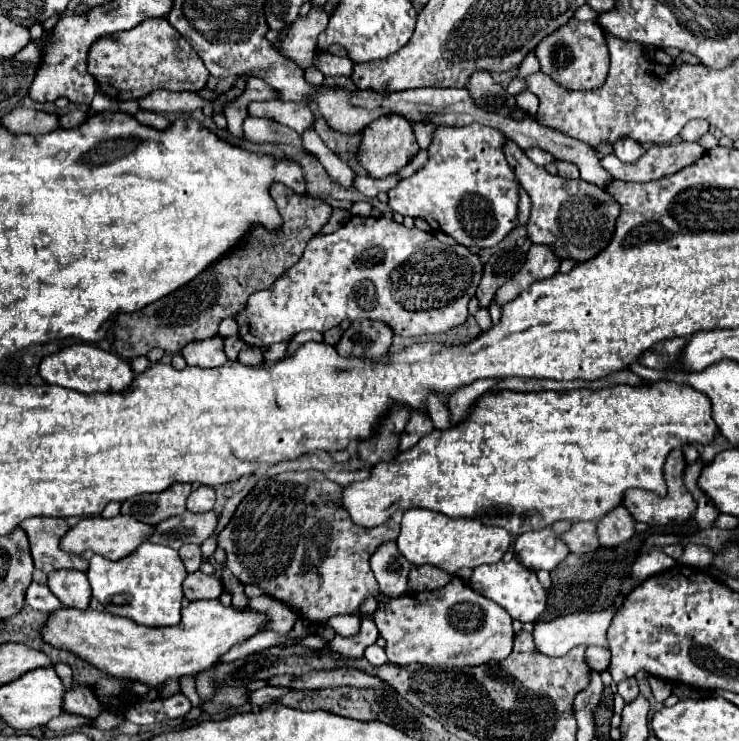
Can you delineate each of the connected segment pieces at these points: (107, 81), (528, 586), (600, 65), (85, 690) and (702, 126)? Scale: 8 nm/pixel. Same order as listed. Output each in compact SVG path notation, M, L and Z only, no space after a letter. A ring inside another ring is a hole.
M146 19L144 23L138 23L138 27L132 27L128 31L118 31L116 35L100 37L88 51L88 71L92 71L100 93L114 101L138 101L146 97L148 93L156 89L166 91L198 91L206 87L208 81L208 69L198 57L198 53L192 49L192 45L168 23L168 19Z
M512 559L508 563L498 561L498 563L492 563L492 565L480 565L480 567L474 569L474 573L472 573L472 577L470 577L468 583L470 583L470 587L476 593L480 593L480 595L484 595L484 597L488 597L492 601L496 601L498 605L502 605L510 613L512 619L518 619L522 623L536 621L538 615L546 607L546 591L542 589L536 573L528 571L516 559Z
M570 21L536 47L540 69L566 89L598 89L608 73L608 47L602 29L594 21Z
M78 685L74 689L68 689L66 711L96 719L102 713L102 705L98 703L98 699L94 697L94 693L88 685Z
M694 119L690 120L682 131L680 131L680 139L682 141L700 141L700 137L704 133L708 133L709 123L706 120Z

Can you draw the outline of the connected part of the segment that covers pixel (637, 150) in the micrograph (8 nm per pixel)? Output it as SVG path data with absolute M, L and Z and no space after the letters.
M624 137L624 139L620 139L620 141L614 143L614 153L616 153L616 157L618 157L622 163L632 163L632 161L636 161L636 159L642 157L644 149L642 149L642 145L636 143L634 139Z

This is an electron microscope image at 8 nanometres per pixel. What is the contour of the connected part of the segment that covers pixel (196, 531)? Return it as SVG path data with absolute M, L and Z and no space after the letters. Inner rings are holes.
M184 511L182 515L176 515L172 519L166 519L158 525L154 525L154 535L148 537L148 541L166 545L172 549L180 549L180 545L196 543L202 545L216 527L218 515L214 511L208 513L192 513Z

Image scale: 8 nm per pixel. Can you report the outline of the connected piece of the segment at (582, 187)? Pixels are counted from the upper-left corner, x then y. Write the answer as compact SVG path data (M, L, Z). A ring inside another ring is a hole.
M514 141L504 147L504 153L520 185L526 189L532 201L532 211L526 223L526 233L532 243L548 247L552 245L554 255L560 261L572 259L574 263L590 261L600 251L604 251L604 247L608 247L616 229L620 205L616 199L612 199L612 195L608 195L606 189L600 189L598 185L582 179L564 179L560 175L550 175L544 167L532 163Z

